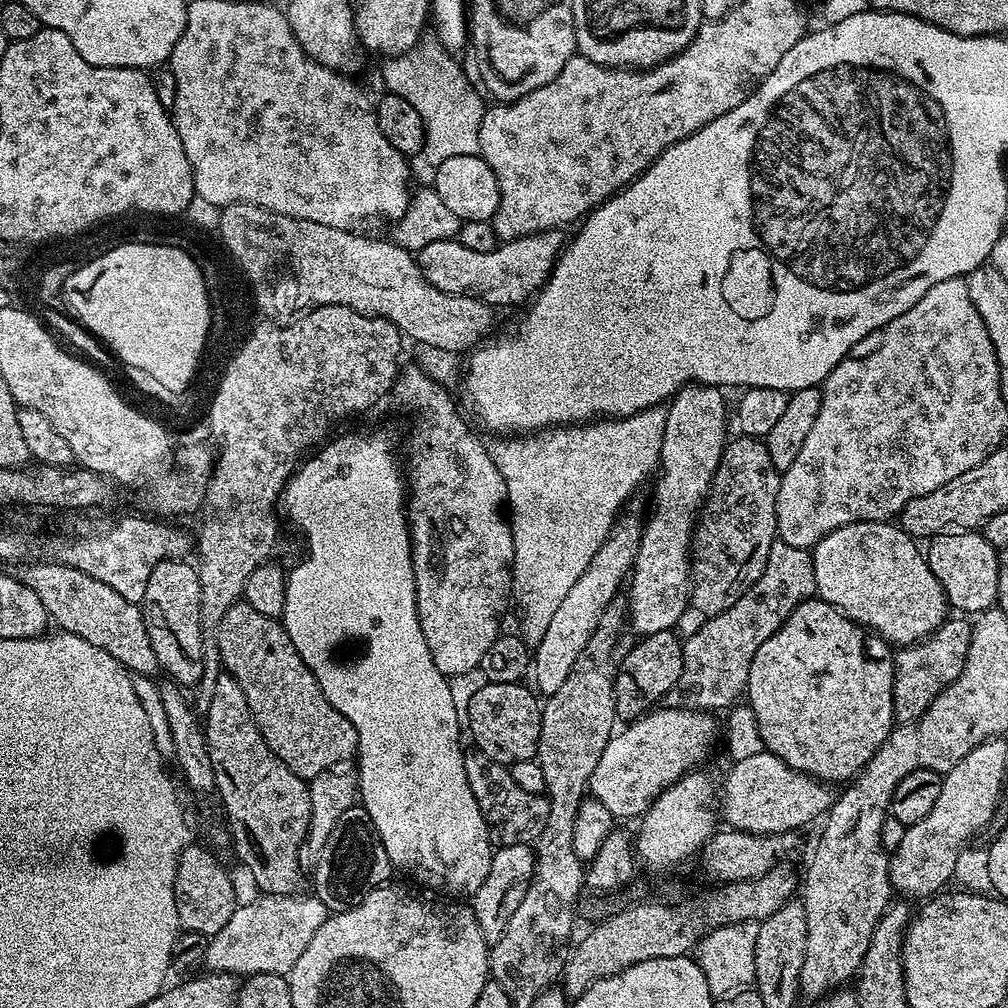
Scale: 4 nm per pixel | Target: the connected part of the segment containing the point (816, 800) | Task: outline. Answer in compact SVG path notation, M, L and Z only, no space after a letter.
M767 750L743 758L731 767L724 776L724 788L722 784L718 792L718 808L729 829L763 836L796 832L816 819L819 821L832 807L834 792L825 781L794 770Z

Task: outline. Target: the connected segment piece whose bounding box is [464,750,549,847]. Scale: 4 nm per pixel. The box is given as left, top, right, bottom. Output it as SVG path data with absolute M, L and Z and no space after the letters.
M479 750L465 753L464 769L467 781L470 782L471 792L488 824L488 836L495 847L530 844L540 836L549 816L548 799L543 793L524 790L514 781L511 771L505 765L494 762Z

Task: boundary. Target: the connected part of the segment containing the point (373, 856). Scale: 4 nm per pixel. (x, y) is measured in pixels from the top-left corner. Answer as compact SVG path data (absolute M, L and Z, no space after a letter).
M353 806L338 818L338 826L326 838L320 857L314 862L316 868L316 888L314 894L328 908L329 913L345 912L348 908L358 906L366 894L375 888L389 883L394 869L382 846L382 838L363 806Z

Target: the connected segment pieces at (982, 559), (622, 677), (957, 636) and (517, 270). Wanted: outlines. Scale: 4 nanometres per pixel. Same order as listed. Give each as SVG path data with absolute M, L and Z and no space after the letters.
M953 530L941 536L931 537L926 544L926 555L930 570L940 579L940 585L949 605L957 613L979 614L997 603L1000 558L998 549L986 542L983 534L976 530Z
M675 631L659 632L637 639L630 654L622 662L616 675L616 714L621 721L640 719L645 712L655 709L664 695L675 689L682 674L682 650L684 645Z
M949 618L938 626L924 640L917 644L901 647L895 653L896 669L894 670L894 686L892 687L892 714L900 724L908 724L919 718L923 712L962 674L966 666L966 654L970 650L972 624L967 619Z
M559 231L539 232L533 236L519 236L517 240L501 243L490 254L478 254L462 246L459 239L430 242L418 253L420 269L426 280L459 296L473 296L493 306L499 304L527 305L548 282L548 276L565 247L566 240Z

